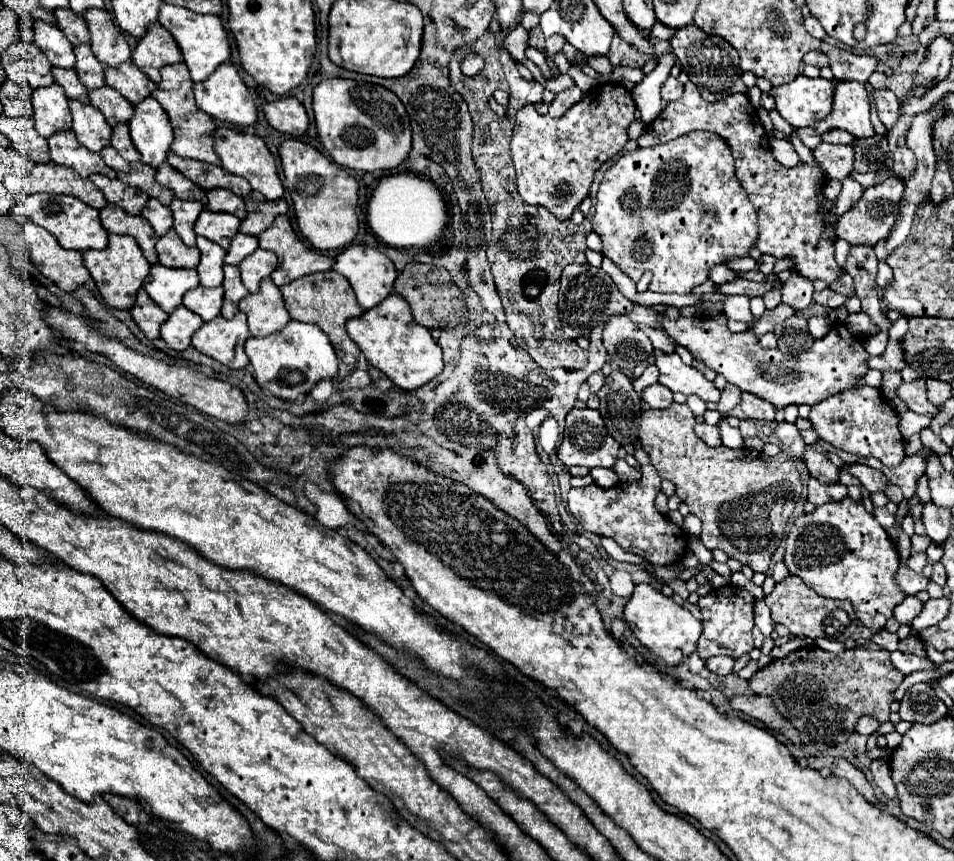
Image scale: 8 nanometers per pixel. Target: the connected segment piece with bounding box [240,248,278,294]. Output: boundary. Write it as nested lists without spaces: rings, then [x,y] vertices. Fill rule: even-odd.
[[[258,248],[252,256],[248,256],[248,260],[244,260],[240,264],[242,282],[248,288],[248,292],[256,294],[260,290],[260,282],[274,272],[276,264],[278,264],[276,254],[268,252],[268,250],[262,250],[262,248]]]

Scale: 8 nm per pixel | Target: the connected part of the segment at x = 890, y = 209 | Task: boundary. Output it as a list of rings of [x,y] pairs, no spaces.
[[[886,178],[884,182],[864,190],[860,204],[856,204],[856,208],[850,208],[850,212],[844,214],[842,220],[838,222],[838,226],[836,226],[838,238],[848,240],[852,246],[862,246],[862,244],[876,246],[876,242],[888,238],[888,234],[898,218],[904,190],[906,190],[906,186],[900,178]]]

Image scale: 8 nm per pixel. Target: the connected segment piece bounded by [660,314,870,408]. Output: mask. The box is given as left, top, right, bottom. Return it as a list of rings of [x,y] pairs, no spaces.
[[[660,314],[660,322],[668,336],[676,344],[688,348],[694,358],[704,360],[706,366],[722,374],[730,384],[736,384],[740,390],[752,392],[762,400],[768,400],[776,408],[784,408],[788,404],[818,404],[834,394],[856,388],[856,382],[870,370],[870,354],[864,348],[864,340],[854,336],[846,328],[846,324],[840,322],[836,322],[824,338],[814,340],[810,350],[798,356],[784,354],[778,348],[762,348],[750,330],[730,334],[724,314],[708,320],[684,316],[678,320],[668,320],[664,318],[664,314]]]

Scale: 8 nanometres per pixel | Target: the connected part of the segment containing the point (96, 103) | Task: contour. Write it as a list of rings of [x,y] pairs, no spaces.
[[[110,86],[92,90],[92,92],[88,92],[88,96],[90,96],[90,104],[104,114],[106,122],[112,128],[116,124],[128,124],[128,120],[134,116],[134,106]]]

